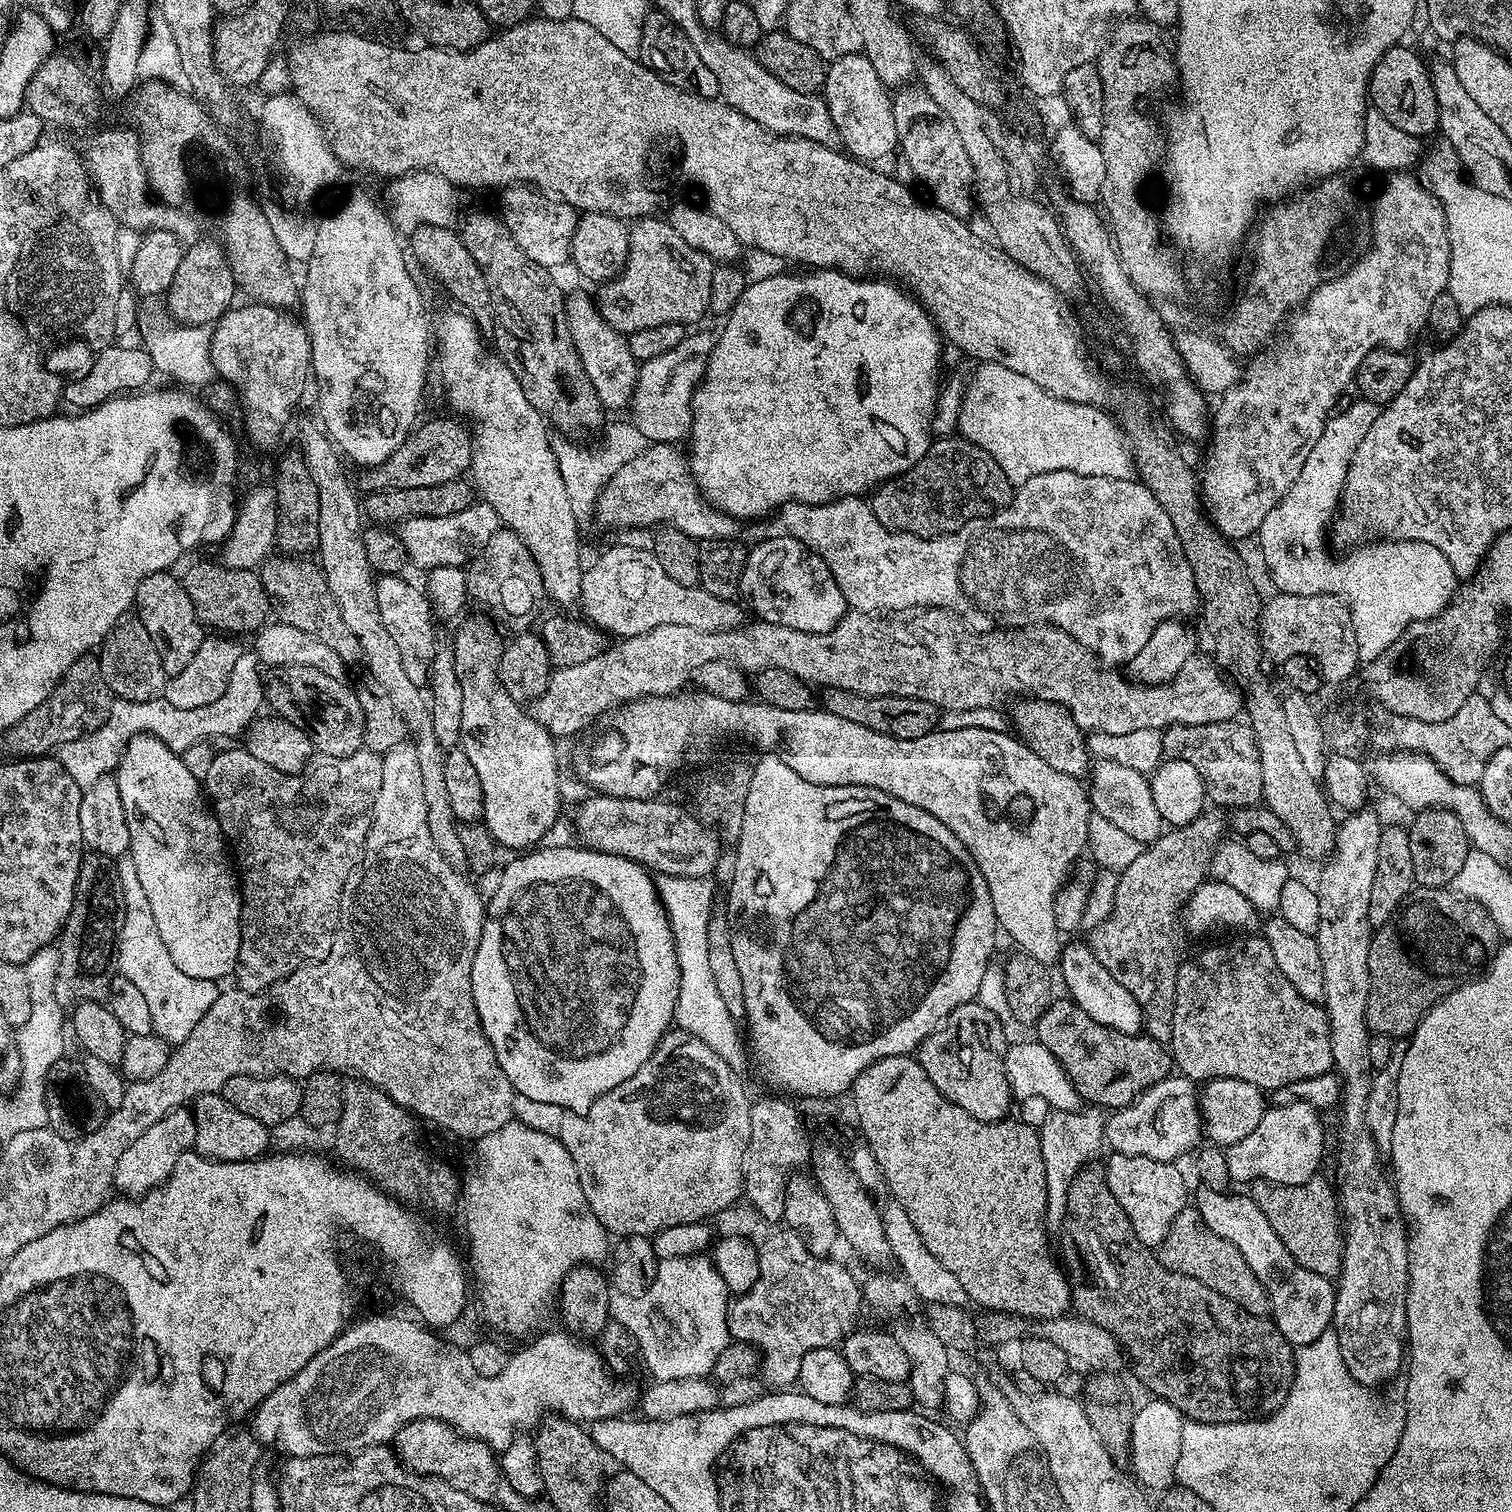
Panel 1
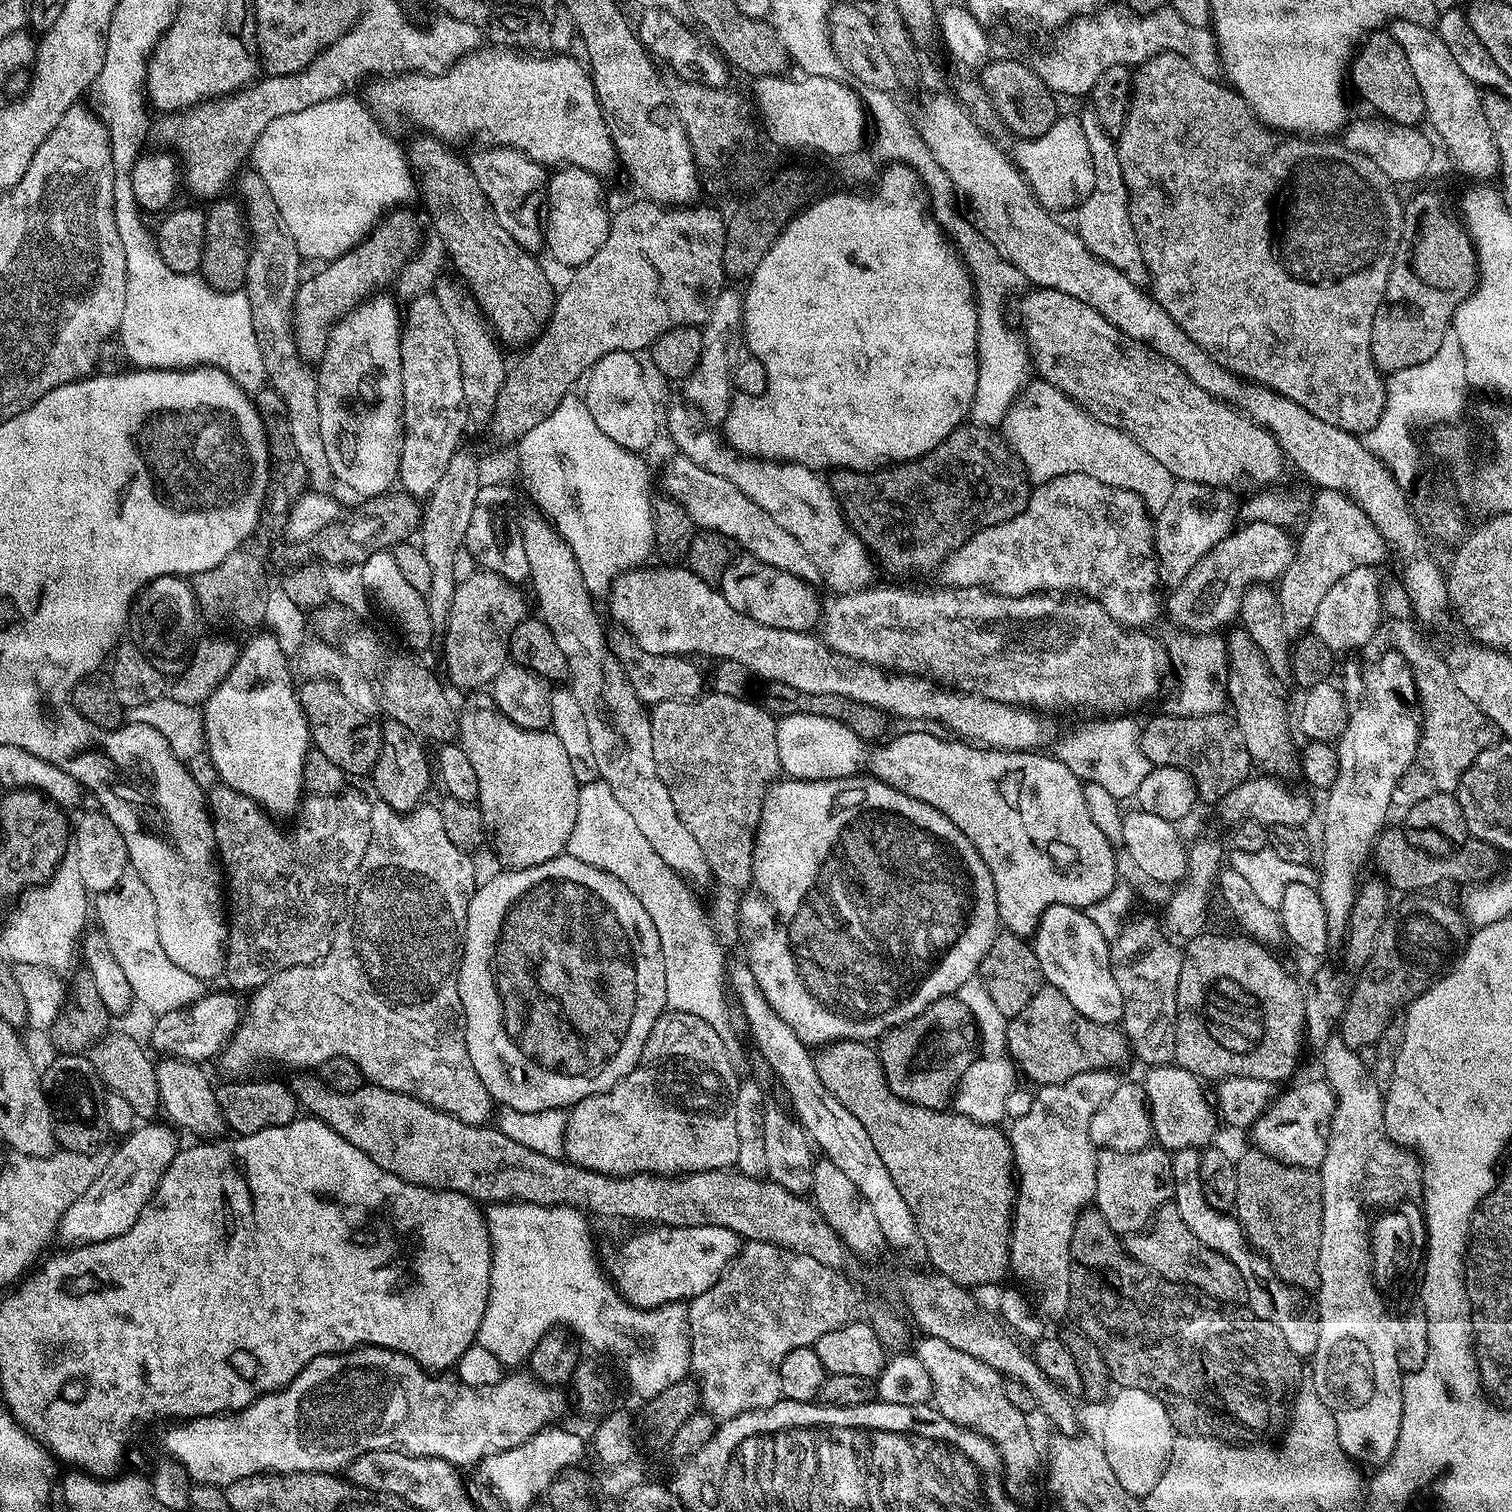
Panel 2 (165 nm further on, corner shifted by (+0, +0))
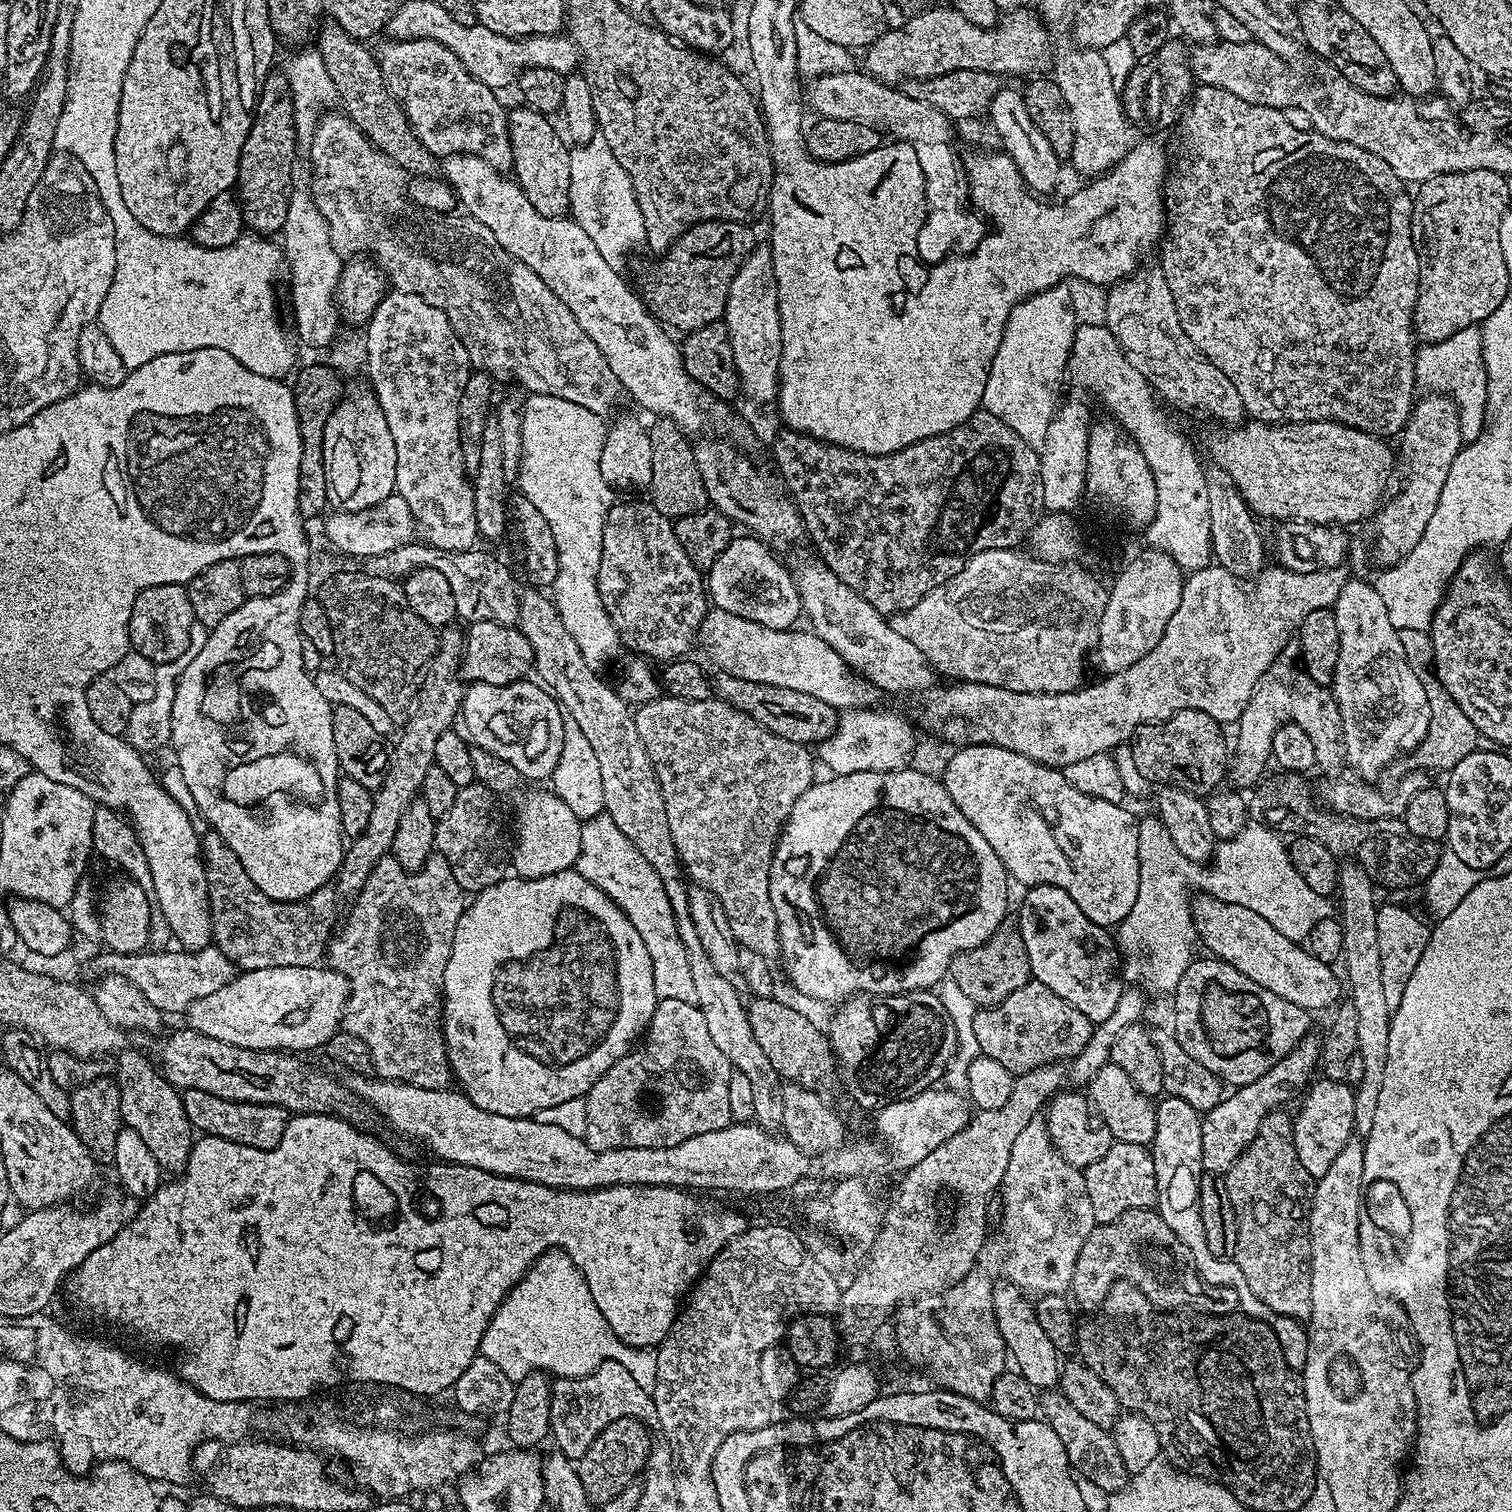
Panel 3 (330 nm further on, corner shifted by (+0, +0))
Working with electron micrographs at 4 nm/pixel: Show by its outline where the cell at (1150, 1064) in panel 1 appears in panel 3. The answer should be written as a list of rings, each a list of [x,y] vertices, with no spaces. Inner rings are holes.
[[[1035,978],[1018,986],[1014,994],[1002,998],[1002,1002],[981,1007],[973,1018],[970,1031],[980,1047],[981,1056],[994,1058],[1013,1074],[1034,1070],[1043,1064],[1071,1062],[1090,1042],[1092,1021],[1074,1010],[1070,1002],[1058,998],[1050,986],[1042,986]]]

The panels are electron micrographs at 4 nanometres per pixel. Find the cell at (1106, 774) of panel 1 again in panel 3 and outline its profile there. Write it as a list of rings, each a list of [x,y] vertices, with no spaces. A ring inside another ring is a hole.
[[[1207,894],[1199,896],[1202,897],[1195,897],[1191,903],[1192,922],[1201,945],[1204,944],[1213,957],[1234,966],[1263,989],[1309,1012],[1328,1008],[1343,995],[1344,986],[1341,977],[1334,974],[1335,969],[1314,958],[1297,941],[1279,933],[1266,918],[1237,903],[1222,902]]]

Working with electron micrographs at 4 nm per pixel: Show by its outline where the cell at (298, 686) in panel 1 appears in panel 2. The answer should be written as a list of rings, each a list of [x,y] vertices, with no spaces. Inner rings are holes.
[[[305,680],[299,685],[298,695],[315,751],[326,754],[326,758],[330,758],[330,762],[349,777],[367,777],[378,762],[384,745],[381,725],[376,725],[369,713],[354,706],[354,702],[330,680]]]

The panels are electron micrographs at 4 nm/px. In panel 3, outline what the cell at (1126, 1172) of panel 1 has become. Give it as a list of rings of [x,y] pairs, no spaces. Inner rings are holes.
[[[1114,1142],[1098,1162],[1083,1169],[1086,1178],[1086,1194],[1090,1194],[1090,1206],[1094,1206],[1097,1224],[1114,1222],[1126,1210],[1152,1208],[1156,1202],[1156,1175],[1154,1158],[1143,1144],[1122,1144]]]

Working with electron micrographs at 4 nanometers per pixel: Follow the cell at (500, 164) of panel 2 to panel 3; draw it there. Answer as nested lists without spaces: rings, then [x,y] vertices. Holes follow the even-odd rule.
[[[389,39],[389,44],[385,46],[381,52],[378,52],[380,69],[382,70],[382,78],[385,86],[390,90],[390,94],[395,96],[399,104],[403,104],[404,113],[410,122],[410,126],[414,130],[414,134],[418,138],[418,142],[422,142],[422,146],[426,146],[426,150],[430,150],[433,156],[443,158],[452,156],[456,152],[465,152],[471,156],[482,158],[486,162],[490,162],[490,166],[494,166],[498,171],[505,174],[512,172],[512,143],[510,142],[510,134],[508,133],[508,112],[506,108],[496,101],[497,93],[493,89],[487,88],[480,80],[475,80],[473,76],[462,66],[462,62],[450,50],[446,50],[446,46],[442,46],[436,40],[397,40]]]

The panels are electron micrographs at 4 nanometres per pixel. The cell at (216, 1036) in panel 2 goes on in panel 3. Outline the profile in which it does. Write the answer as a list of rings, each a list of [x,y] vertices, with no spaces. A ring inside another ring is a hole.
[[[282,966],[248,970],[241,971],[234,980],[214,994],[194,1001],[186,1011],[186,1024],[198,1034],[218,1038],[218,1042],[230,1042],[230,1046],[249,1048],[255,1052],[283,1050],[289,1054],[305,1054],[311,1048],[323,1049],[328,1039],[341,1031],[347,1001],[348,982],[330,966]]]

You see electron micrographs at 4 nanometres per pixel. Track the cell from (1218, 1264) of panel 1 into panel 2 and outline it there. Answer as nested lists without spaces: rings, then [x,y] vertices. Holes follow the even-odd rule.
[[[1171,1202],[1164,1204],[1153,1214],[1151,1222],[1139,1232],[1127,1233],[1123,1241],[1125,1252],[1133,1256],[1139,1264],[1145,1264],[1151,1272],[1162,1278],[1182,1284],[1189,1289],[1204,1292],[1221,1304],[1240,1306],[1247,1301],[1248,1291],[1242,1274],[1238,1274],[1238,1266],[1206,1247],[1190,1230],[1186,1230],[1186,1222],[1182,1222],[1182,1214],[1178,1214],[1178,1206]]]

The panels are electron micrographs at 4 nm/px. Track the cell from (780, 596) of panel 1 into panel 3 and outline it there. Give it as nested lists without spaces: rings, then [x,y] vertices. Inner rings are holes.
[[[737,535],[726,550],[718,554],[718,562],[708,569],[706,591],[715,607],[782,632],[791,629],[796,619],[801,619],[802,609],[793,573],[780,565],[779,558],[771,550],[759,536]]]

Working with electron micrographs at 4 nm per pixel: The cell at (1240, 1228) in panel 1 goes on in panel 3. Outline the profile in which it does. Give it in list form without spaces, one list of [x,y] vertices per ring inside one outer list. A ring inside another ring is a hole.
[[[1165,1095],[1156,1104],[1156,1129],[1150,1145],[1154,1158],[1154,1174],[1156,1175],[1155,1211],[1174,1230],[1179,1238],[1183,1251],[1192,1255],[1196,1263],[1195,1271],[1201,1280],[1208,1284],[1216,1284],[1220,1288],[1232,1288],[1238,1294],[1239,1311],[1245,1316],[1266,1322],[1270,1330],[1278,1338],[1282,1346],[1282,1354],[1293,1370],[1303,1370],[1308,1357],[1308,1329],[1294,1318],[1286,1318],[1286,1314],[1278,1314],[1262,1302],[1262,1298],[1254,1298],[1246,1278],[1242,1278],[1242,1270],[1238,1270],[1235,1259],[1223,1260],[1215,1256],[1206,1246],[1206,1234],[1202,1230],[1202,1214],[1200,1213],[1200,1177],[1202,1175],[1202,1116],[1190,1106],[1190,1102],[1182,1102],[1182,1098]]]

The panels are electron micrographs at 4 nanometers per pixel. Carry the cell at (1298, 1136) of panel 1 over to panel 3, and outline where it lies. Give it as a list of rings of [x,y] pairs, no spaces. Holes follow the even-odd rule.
[[[1340,1079],[1341,1081],[1318,1080],[1307,1089],[1309,1092],[1304,1101],[1302,1101],[1303,1098],[1299,1101],[1300,1109],[1294,1112],[1292,1121],[1298,1162],[1302,1162],[1302,1166],[1306,1166],[1306,1170],[1313,1178],[1318,1178],[1322,1174],[1326,1174],[1326,1170],[1330,1170],[1334,1158],[1338,1158],[1338,1154],[1342,1154],[1342,1150],[1347,1146],[1349,1140],[1353,1139],[1356,1131],[1354,1122],[1356,1094],[1353,1085],[1343,1079]]]

